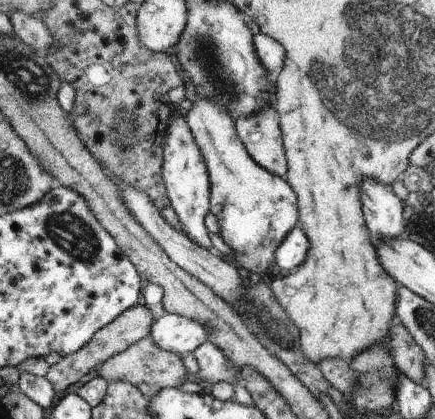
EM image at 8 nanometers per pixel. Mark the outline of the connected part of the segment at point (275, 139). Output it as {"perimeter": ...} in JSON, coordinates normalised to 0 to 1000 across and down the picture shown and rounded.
{"perimeter":[[[623,246],[611,248],[589,274],[540,291],[549,332],[586,389],[651,425],[664,403],[664,382],[657,377],[646,279]]]}

